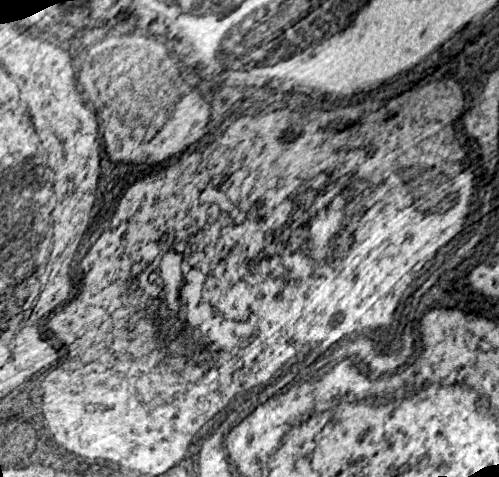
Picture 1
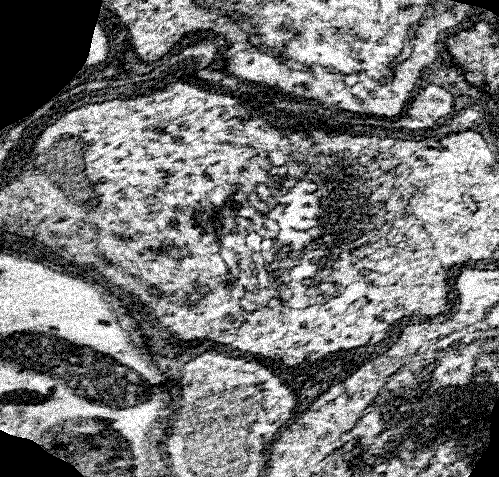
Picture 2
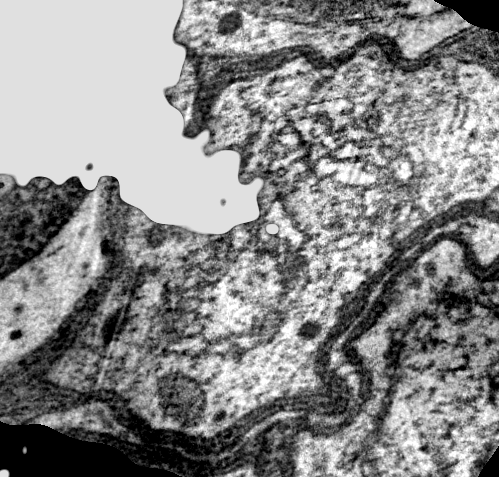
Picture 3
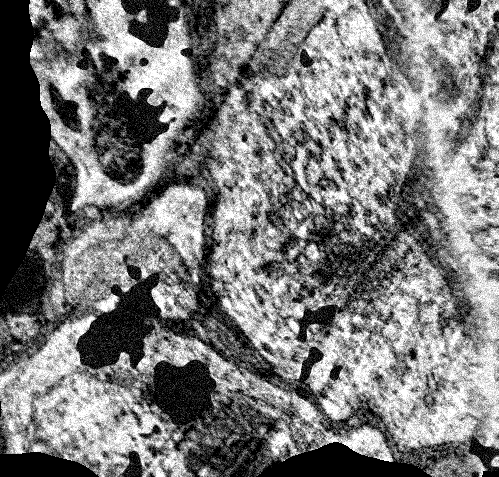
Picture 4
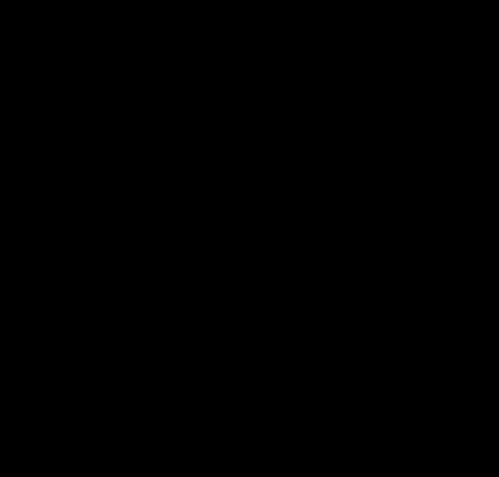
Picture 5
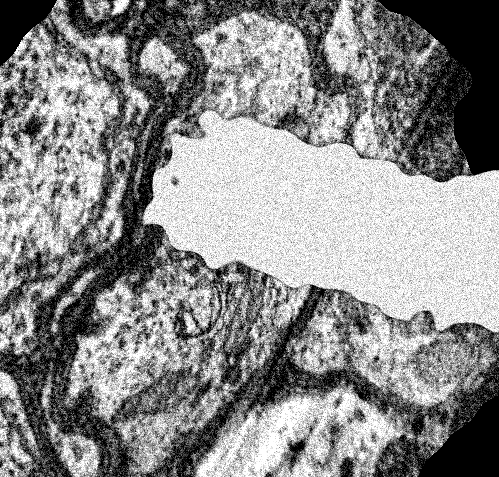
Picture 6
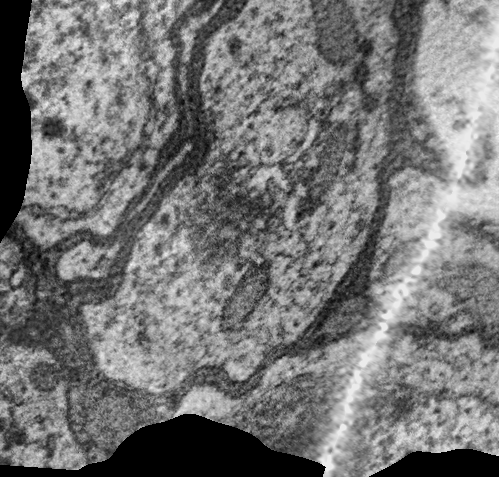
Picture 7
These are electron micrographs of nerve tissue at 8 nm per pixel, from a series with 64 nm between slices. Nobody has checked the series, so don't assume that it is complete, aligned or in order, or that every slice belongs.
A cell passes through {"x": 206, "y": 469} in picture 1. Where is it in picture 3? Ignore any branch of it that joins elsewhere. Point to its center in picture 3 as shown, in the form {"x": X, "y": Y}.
{"x": 489, "y": 236}

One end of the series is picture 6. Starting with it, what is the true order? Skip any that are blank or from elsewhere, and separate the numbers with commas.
6, 7, 4, 2, 1, 3

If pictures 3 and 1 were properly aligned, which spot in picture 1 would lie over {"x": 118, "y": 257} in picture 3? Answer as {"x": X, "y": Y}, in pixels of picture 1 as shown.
{"x": 330, "y": 101}

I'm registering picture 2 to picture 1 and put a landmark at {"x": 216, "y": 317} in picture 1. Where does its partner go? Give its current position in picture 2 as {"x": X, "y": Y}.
{"x": 316, "y": 203}

